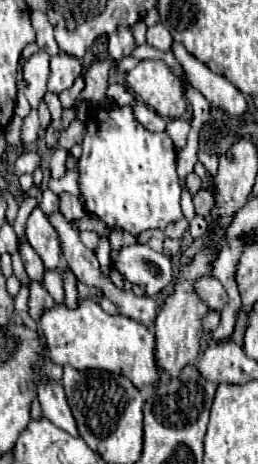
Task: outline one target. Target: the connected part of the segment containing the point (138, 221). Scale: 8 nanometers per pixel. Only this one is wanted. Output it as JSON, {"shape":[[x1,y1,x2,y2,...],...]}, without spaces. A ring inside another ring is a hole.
{"shape":[[115,106,111,110,95,110,87,120,87,134,83,138,83,154,79,158,79,188,85,208,101,218,109,228,121,228,133,236,149,228,165,230,169,224,183,218,181,188,177,182,177,152,171,138,155,134,139,126,129,106]]}

